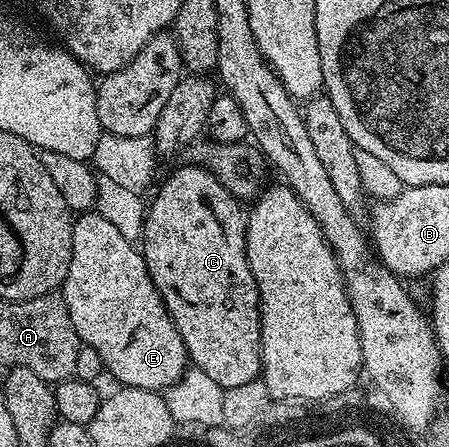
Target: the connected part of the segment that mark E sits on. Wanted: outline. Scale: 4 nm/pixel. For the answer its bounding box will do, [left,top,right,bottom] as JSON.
[63,213,191,392]

